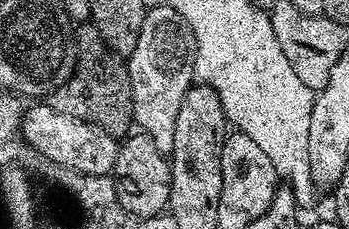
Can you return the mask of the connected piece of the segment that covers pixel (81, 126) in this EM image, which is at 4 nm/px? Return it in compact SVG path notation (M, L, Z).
M31 105L22 116L21 134L33 150L69 170L91 175L111 175L115 170L120 140L105 133L105 129L97 124L86 123L83 119L68 115L66 111L54 111L48 105Z

